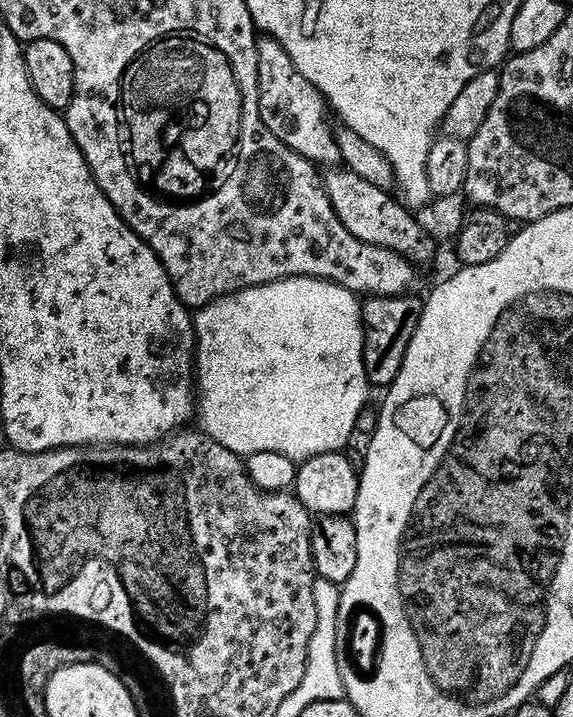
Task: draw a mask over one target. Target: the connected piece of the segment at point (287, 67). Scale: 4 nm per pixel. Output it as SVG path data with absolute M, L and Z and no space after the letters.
M261 39L257 43L257 54L258 94L263 123L283 145L314 163L323 164L330 156L331 144L334 144L328 136L332 128L327 120L330 114L326 99L312 83L301 78L294 62L290 62L290 54L286 54L278 41Z

